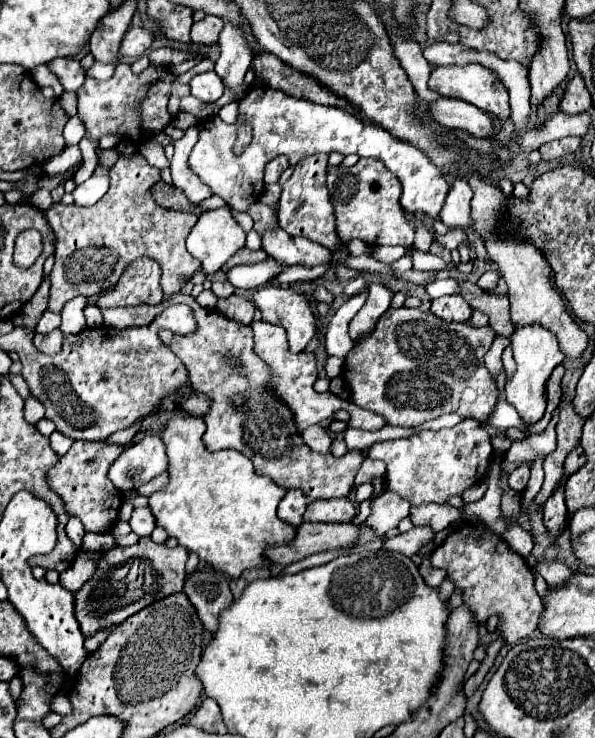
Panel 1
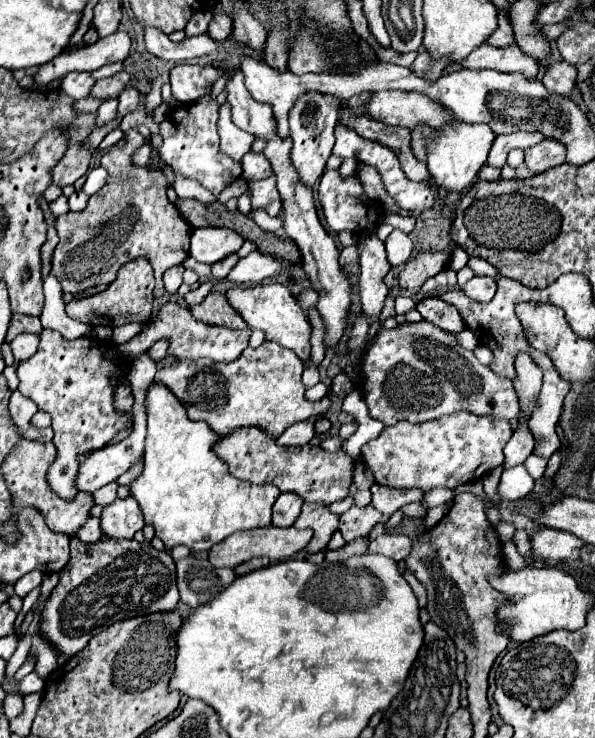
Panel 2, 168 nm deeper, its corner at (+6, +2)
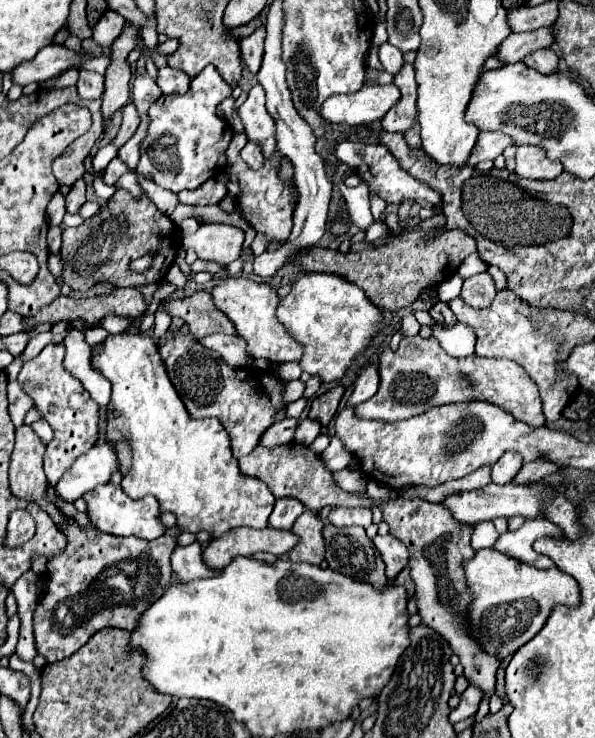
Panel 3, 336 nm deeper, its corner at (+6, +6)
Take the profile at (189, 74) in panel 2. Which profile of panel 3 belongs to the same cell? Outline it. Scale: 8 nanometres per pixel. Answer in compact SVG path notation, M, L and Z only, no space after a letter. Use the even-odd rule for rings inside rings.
M164 66L158 70L158 78L156 84L160 86L162 94L182 94L188 90L190 78L184 72L178 72L170 66Z

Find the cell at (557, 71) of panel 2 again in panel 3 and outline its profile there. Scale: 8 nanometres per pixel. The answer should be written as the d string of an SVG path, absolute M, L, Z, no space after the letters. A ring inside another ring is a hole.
M552 48L536 50L536 52L528 54L522 62L524 62L526 66L542 72L542 74L550 74L550 72L556 72L556 70L558 70L558 56L554 54Z

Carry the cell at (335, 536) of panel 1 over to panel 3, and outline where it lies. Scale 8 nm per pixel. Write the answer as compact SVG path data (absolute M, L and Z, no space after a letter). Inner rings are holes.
M234 528L220 538L208 542L202 552L202 562L208 568L224 568L236 556L252 556L256 552L270 552L274 556L288 554L298 544L298 536L288 530L264 528Z

